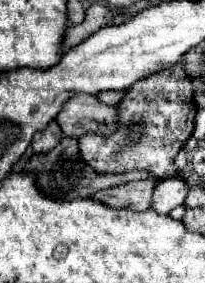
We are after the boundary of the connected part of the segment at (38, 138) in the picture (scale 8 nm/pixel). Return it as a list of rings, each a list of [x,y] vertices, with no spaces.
[[[49,122],[45,130],[41,132],[35,132],[33,134],[33,142],[31,142],[31,148],[33,152],[49,152],[51,148],[55,148],[59,144],[59,140],[63,138],[63,132],[59,130],[57,122]]]

